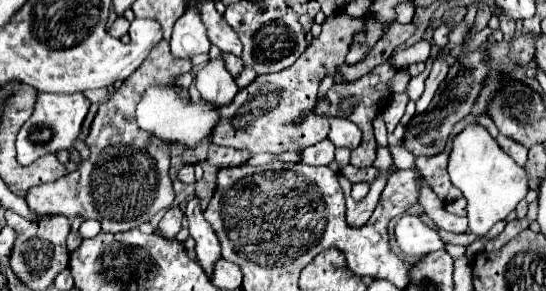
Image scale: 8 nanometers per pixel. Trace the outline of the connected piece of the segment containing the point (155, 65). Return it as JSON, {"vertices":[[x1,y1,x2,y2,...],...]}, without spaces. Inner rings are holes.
{"vertices":[[160,40,136,72,132,72,128,80,124,80,122,86,100,104,86,138,90,158,80,160,78,168,60,180,30,188,26,196,30,210,50,216,60,214,68,220,98,220,102,224,102,232,126,232,150,222,158,210,170,208,174,202,174,188,168,174,170,144,146,130,140,130,136,122,136,106,146,88,152,84,168,84,180,98,188,100,190,94,176,86,176,76,190,72,190,68,190,60,174,58,168,42]]}

